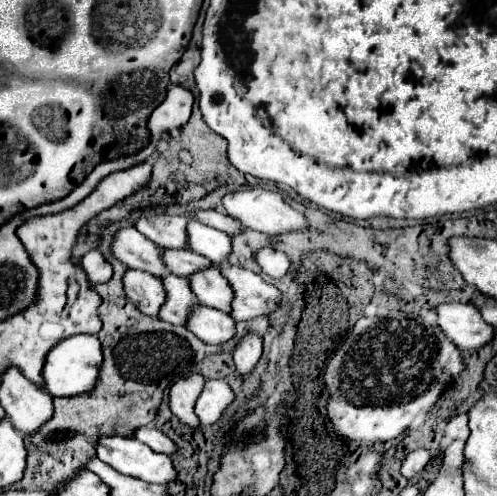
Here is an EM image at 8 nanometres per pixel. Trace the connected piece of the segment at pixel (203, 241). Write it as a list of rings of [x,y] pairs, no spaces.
[[[191,220],[189,226],[189,246],[193,252],[207,256],[213,262],[223,262],[229,258],[231,254],[231,236],[221,232],[221,230],[213,230],[197,220]]]

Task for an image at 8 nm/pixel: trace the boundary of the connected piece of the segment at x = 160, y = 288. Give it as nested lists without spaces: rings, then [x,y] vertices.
[[[127,270],[125,274],[125,292],[129,300],[147,316],[157,318],[161,306],[167,300],[167,290],[159,278],[139,270]]]

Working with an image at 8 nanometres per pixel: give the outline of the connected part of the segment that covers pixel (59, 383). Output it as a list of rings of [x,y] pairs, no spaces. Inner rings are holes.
[[[78,334],[63,340],[49,351],[43,368],[47,392],[51,396],[79,396],[91,392],[99,380],[99,368],[103,362],[103,348],[95,335]]]

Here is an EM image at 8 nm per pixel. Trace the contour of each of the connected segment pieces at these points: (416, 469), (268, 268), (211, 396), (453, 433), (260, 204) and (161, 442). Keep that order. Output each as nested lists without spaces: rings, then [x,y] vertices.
[[[415,450],[415,452],[409,452],[401,464],[401,474],[405,478],[413,478],[415,474],[419,474],[427,462],[431,460],[431,454],[427,450]]]
[[[267,248],[267,250],[261,250],[257,254],[257,262],[259,266],[263,268],[263,272],[271,278],[283,278],[289,268],[291,268],[291,260],[287,258],[287,254],[279,252],[279,250],[273,250],[273,248]]]
[[[207,380],[195,406],[201,424],[213,426],[223,416],[227,406],[231,406],[233,400],[235,400],[235,392],[227,384],[227,380]]]
[[[457,414],[447,422],[445,428],[445,438],[447,440],[467,440],[469,438],[469,426],[467,426],[469,416],[467,414]]]
[[[255,186],[255,188],[245,188],[239,192],[229,192],[223,198],[223,208],[227,210],[229,216],[237,218],[241,224],[245,224],[247,228],[253,228],[257,232],[263,232],[267,236],[277,236],[277,234],[287,234],[287,232],[311,232],[309,222],[305,220],[305,216],[297,210],[293,210],[279,192],[267,190],[263,186]]]
[[[145,426],[145,428],[141,428],[137,434],[135,434],[135,438],[139,438],[143,444],[147,444],[151,450],[155,450],[155,452],[163,452],[163,454],[175,454],[179,448],[177,448],[177,444],[171,440],[171,438],[167,438],[159,428],[155,428],[155,426]]]

